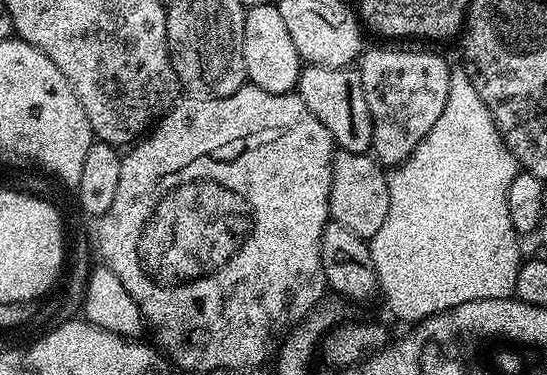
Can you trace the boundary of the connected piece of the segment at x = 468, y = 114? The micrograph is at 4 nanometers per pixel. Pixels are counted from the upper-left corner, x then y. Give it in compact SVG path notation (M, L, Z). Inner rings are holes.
M457 66L449 73L449 93L447 94L447 106L443 106L443 114L439 114L439 122L431 126L431 130L415 146L415 150L402 164L396 165L388 173L389 193L391 194L391 206L387 210L387 219L383 221L383 227L379 234L375 234L368 241L369 253L373 269L377 275L377 286L380 299L385 299L389 312L397 320L413 320L420 322L429 316L438 316L440 312L449 312L455 306L463 306L463 302L479 302L487 298L510 298L517 290L517 269L523 263L523 255L517 249L519 234L511 226L511 214L507 210L507 190L511 182L517 177L519 165L516 158L507 150L495 122L491 118L491 110L479 98L479 90L471 86L471 78L465 73L464 67Z

